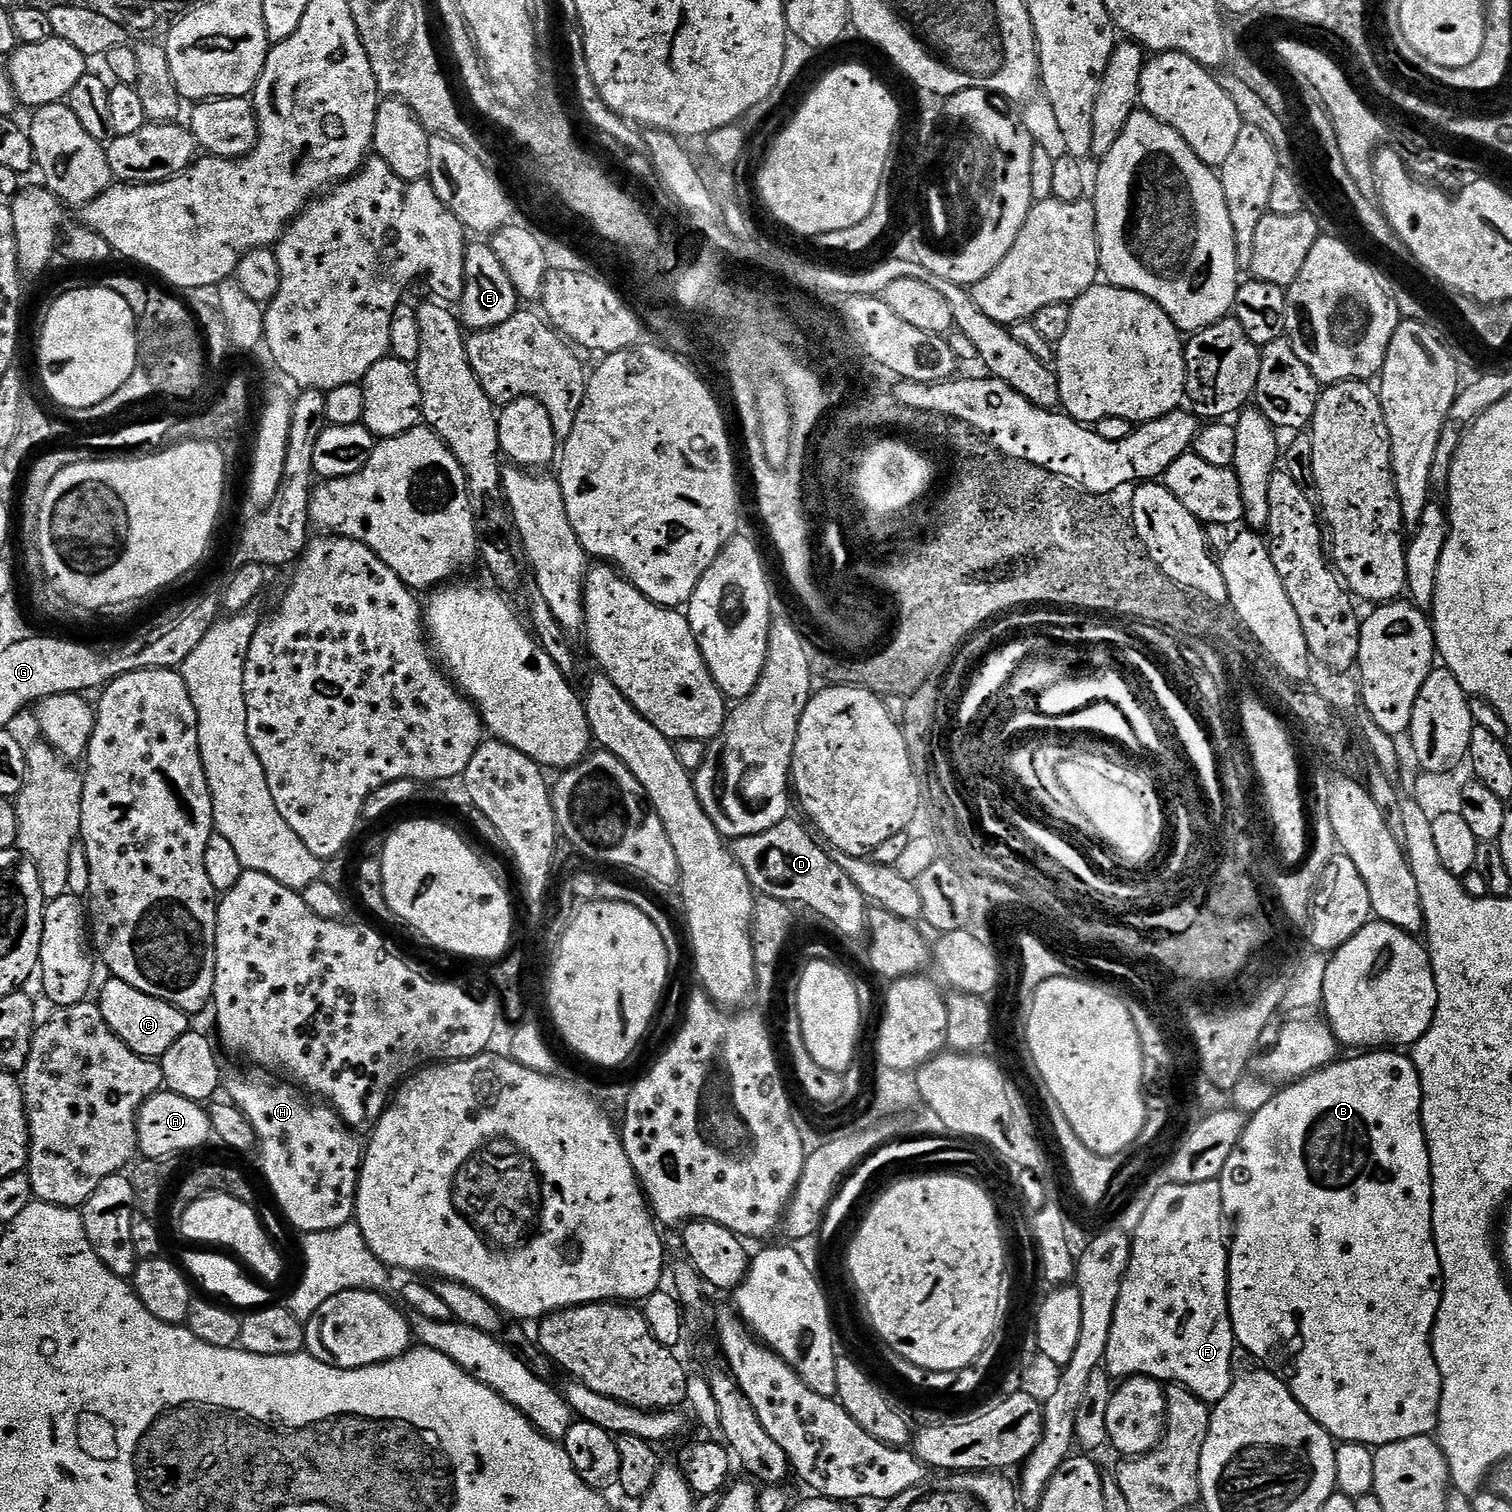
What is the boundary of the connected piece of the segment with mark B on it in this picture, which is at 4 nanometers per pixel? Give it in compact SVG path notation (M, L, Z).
M1368 1050L1363 1054L1352 1054L1349 1060L1337 1059L1335 1062L1326 1065L1325 1068L1320 1068L1317 1072L1305 1076L1303 1080L1281 1087L1275 1093L1272 1101L1266 1102L1266 1106L1251 1115L1241 1140L1233 1153L1230 1154L1229 1161L1226 1162L1225 1168L1221 1170L1218 1177L1225 1213L1232 1215L1233 1212L1236 1215L1236 1237L1231 1237L1228 1250L1228 1313L1232 1319L1232 1329L1236 1335L1236 1343L1243 1351L1245 1348L1250 1355L1265 1360L1268 1363L1265 1365L1275 1369L1292 1391L1292 1397L1304 1407L1306 1414L1310 1414L1310 1418L1318 1421L1332 1435L1333 1440L1337 1442L1367 1444L1373 1449L1377 1449L1390 1442L1402 1442L1406 1438L1418 1438L1419 1436L1435 1433L1440 1422L1440 1399L1444 1389L1444 1379L1440 1377L1440 1367L1436 1361L1436 1356L1432 1353L1432 1327L1436 1325L1436 1315L1444 1297L1444 1271L1438 1258L1436 1233L1434 1231L1434 1165L1430 1162L1428 1143L1424 1137L1424 1123L1420 1117L1423 1097L1420 1074L1416 1069L1416 1064L1412 1061L1411 1055L1405 1054L1403 1051Z

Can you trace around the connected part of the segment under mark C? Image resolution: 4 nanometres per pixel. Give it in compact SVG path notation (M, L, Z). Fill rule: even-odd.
M108 978L104 984L104 989L100 992L98 1003L102 1010L102 1016L114 1034L130 1046L140 1056L149 1058L159 1058L178 1042L190 1030L189 1013L178 1010L170 1002L154 998L150 994L142 994L134 986L130 986L125 980Z

